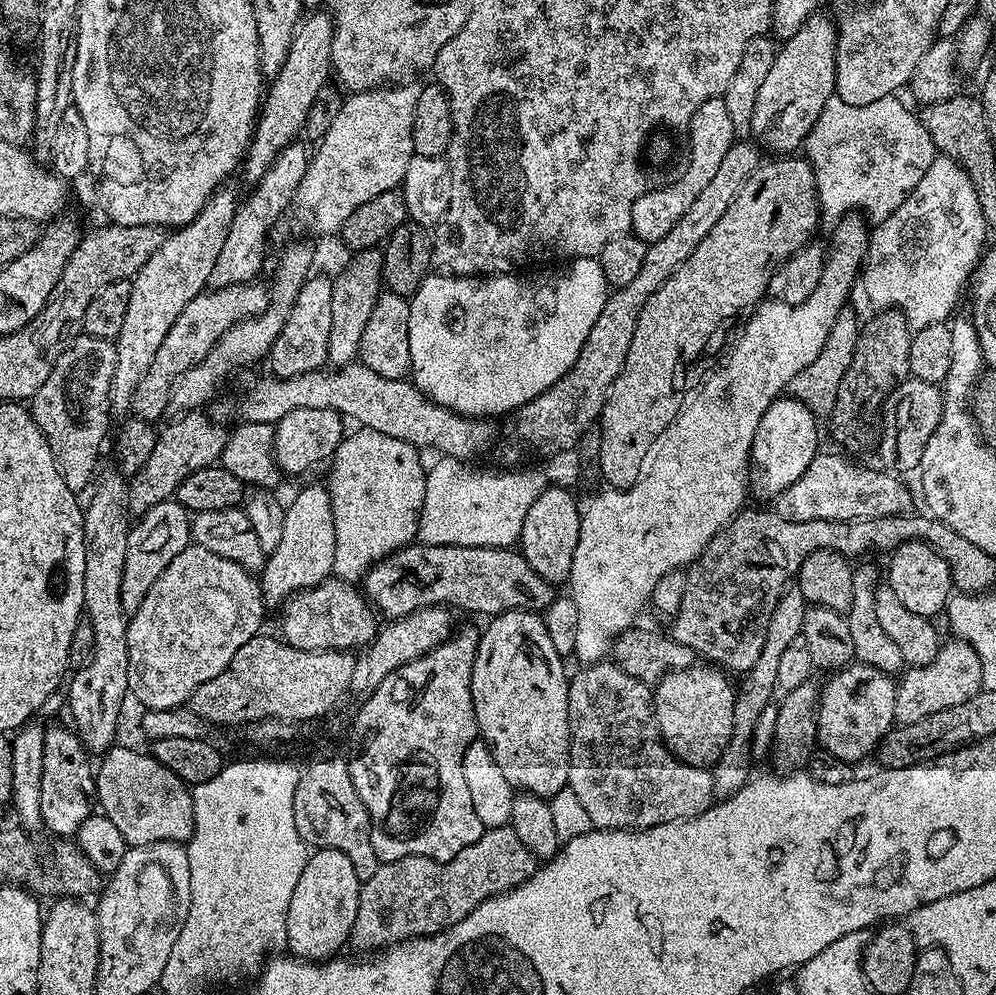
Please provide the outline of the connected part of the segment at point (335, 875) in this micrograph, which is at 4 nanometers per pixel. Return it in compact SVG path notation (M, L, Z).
M315 849L302 870L302 878L298 878L298 886L294 886L294 895L290 897L290 910L286 914L287 951L297 960L319 962L333 959L339 953L336 951L349 943L354 918L358 918L361 883L358 874L354 874L353 864L346 859L346 854L342 854L342 850Z

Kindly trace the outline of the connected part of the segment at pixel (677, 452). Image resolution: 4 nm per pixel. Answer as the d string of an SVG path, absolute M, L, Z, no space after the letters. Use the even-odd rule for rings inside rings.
M848 218L835 225L834 231L836 233L832 236L832 248L830 244L826 252L822 278L818 278L818 286L814 290L814 294L810 294L810 298L806 298L806 302L801 304L787 304L775 298L768 298L757 304L751 315L747 317L749 320L745 322L744 329L741 330L740 337L736 340L736 345L729 350L728 361L717 372L712 372L705 378L704 385L700 389L698 389L699 387L695 389L695 392L697 391L696 397L694 397L694 392L691 399L685 403L680 413L676 415L676 419L670 422L670 426L666 426L666 430L662 430L662 434L658 434L654 438L650 451L646 453L646 458L642 458L640 473L635 482L629 488L609 487L604 490L608 492L598 493L589 502L588 508L586 504L580 518L578 546L574 546L574 562L566 581L567 591L571 595L575 608L578 609L578 638L574 642L574 656L575 659L581 660L579 662L581 665L587 666L601 663L611 653L612 646L616 643L618 637L637 623L636 615L643 610L644 604L646 608L646 605L651 601L652 591L658 585L659 579L676 569L687 569L693 560L700 557L702 550L706 550L708 543L745 507L744 495L747 497L750 492L748 486L748 459L752 453L752 443L754 442L754 434L758 430L758 422L762 422L762 414L766 414L766 410L787 389L790 378L794 378L794 374L798 374L798 370L806 370L806 366L810 366L810 362L814 362L814 358L818 358L822 346L826 346L826 338L830 334L834 322L838 319L840 313L845 311L847 304L844 303L847 302L848 295L852 292L852 283L855 280L857 283L858 277L861 275L862 265L868 251L870 228L867 223L864 223L865 225L859 224L858 221L852 219L856 218Z

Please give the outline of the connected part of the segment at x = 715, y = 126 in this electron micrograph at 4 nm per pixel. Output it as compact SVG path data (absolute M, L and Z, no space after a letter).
M715 96L702 102L702 106L698 106L698 110L692 116L692 123L687 125L686 132L692 135L688 163L675 182L653 188L652 191L642 194L638 202L634 202L631 235L647 245L658 242L658 238L666 238L666 234L670 234L670 230L682 218L682 214L690 210L694 198L698 198L698 194L702 194L702 190L710 186L714 174L718 174L718 165L722 158L726 158L726 150L730 150L730 146L737 139L738 126L730 122L730 113L726 111L724 99Z

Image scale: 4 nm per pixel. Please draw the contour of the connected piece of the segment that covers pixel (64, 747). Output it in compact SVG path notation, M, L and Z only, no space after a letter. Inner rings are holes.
M49 727L44 734L44 753L42 754L42 822L44 823L44 828L47 831L52 831L51 834L56 838L72 838L75 837L78 826L82 826L82 822L86 822L88 816L93 815L94 812L94 801L96 800L96 774L94 771L94 764L91 764L90 753L83 744L80 743L80 737L76 735L75 731L69 730L68 732L64 728L51 728Z

